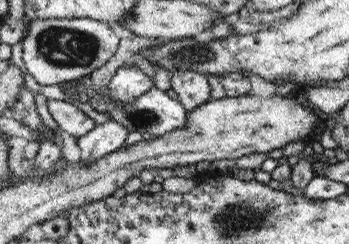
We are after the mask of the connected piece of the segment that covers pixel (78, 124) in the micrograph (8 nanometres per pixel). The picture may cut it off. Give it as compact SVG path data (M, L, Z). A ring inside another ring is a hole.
M46 99L46 108L56 126L76 139L84 136L96 123L78 107L63 100Z

